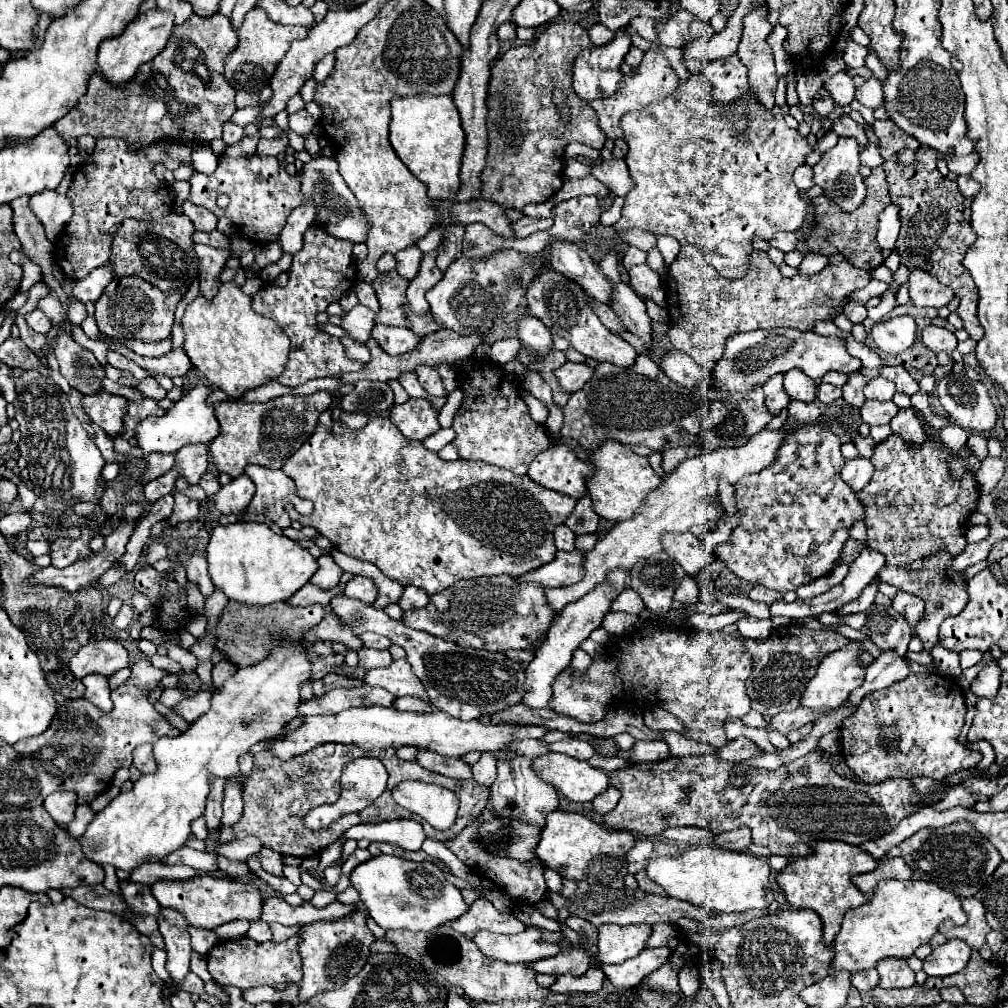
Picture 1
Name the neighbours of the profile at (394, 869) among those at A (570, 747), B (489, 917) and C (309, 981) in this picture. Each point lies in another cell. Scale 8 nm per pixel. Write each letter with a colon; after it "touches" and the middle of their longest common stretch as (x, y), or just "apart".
A: apart
B: touches (461, 915)
C: touches (365, 910)

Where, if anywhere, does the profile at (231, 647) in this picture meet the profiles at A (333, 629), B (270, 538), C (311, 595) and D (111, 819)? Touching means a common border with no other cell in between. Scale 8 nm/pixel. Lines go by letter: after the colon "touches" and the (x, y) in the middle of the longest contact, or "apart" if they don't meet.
A: touches (316, 624)
B: touches (256, 605)
C: touches (306, 605)
D: touches (259, 661)

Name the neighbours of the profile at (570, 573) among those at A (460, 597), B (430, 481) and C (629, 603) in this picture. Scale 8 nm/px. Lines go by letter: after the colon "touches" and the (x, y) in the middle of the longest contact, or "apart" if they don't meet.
A: touches (528, 583)
B: touches (537, 568)
C: apart

